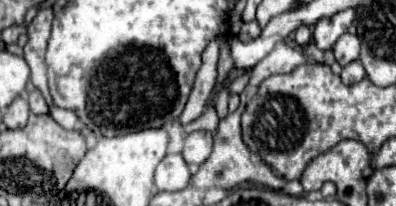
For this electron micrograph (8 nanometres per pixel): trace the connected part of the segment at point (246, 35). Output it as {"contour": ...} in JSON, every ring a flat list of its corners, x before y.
{"contour":[[254,20,254,22,246,22,246,24,242,24,240,34,238,34,238,38,240,38,242,42,254,40,256,36,260,36,260,26,258,26,258,22,256,22,256,20]]}

